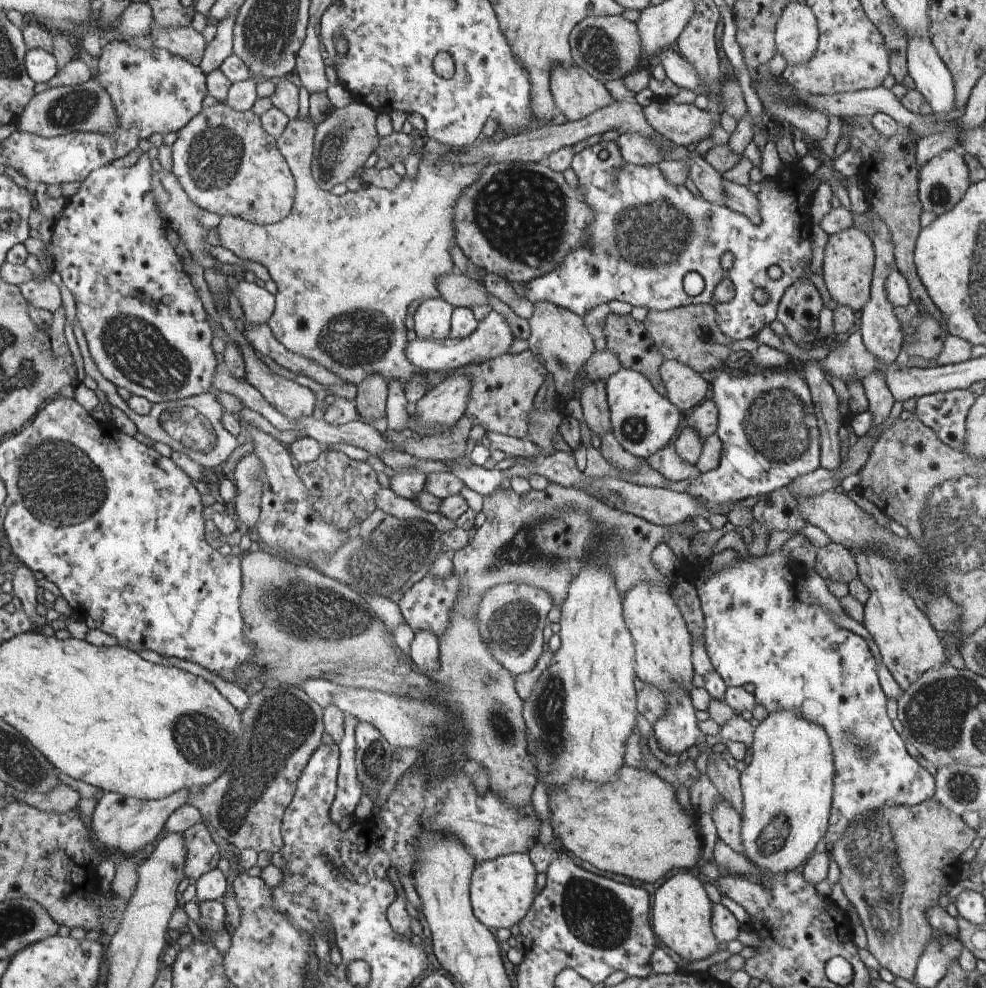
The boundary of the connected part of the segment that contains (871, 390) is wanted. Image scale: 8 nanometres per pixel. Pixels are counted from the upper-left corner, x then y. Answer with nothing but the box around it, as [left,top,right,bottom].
[862,372,895,434]

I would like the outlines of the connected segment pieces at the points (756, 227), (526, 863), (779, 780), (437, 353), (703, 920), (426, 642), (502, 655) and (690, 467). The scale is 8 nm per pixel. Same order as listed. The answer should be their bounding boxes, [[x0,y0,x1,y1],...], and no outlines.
[[523,141,814,340],[472,853,536,929],[741,710,836,875],[406,309,514,372],[654,872,720,962],[410,630,444,674],[476,583,554,674],[646,444,697,481]]

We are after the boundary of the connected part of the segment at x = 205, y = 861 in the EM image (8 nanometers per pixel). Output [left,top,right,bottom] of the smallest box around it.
[182,821,221,882]

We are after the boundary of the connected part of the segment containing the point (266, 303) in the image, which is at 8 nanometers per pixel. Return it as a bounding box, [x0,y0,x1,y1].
[233,280,275,324]

